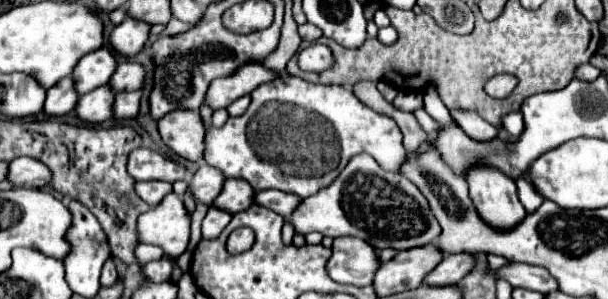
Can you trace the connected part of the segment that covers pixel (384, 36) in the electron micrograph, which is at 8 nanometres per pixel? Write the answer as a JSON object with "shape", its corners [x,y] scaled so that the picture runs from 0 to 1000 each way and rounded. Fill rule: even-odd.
{"shape":[[[645,84],[632,90],[632,97],[622,104],[622,137],[632,144],[632,151],[645,151],[648,137],[655,137],[655,104]]]}

